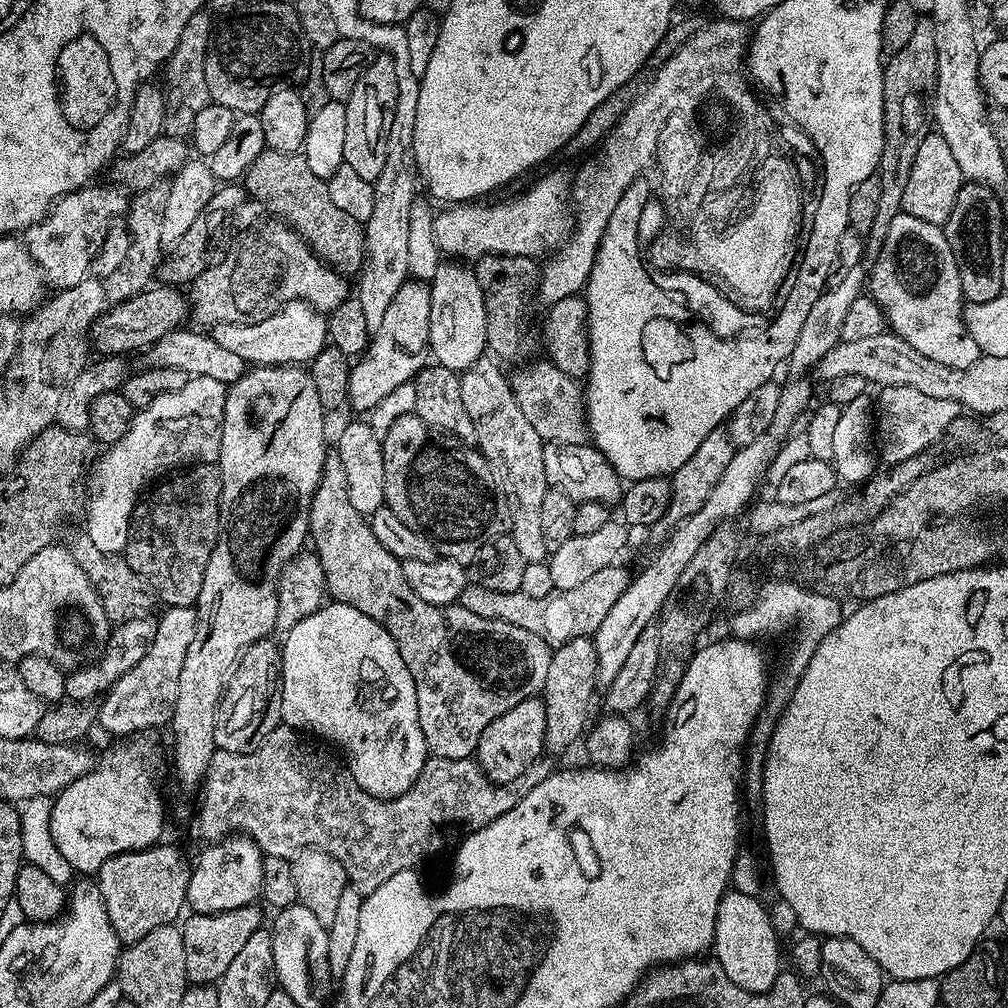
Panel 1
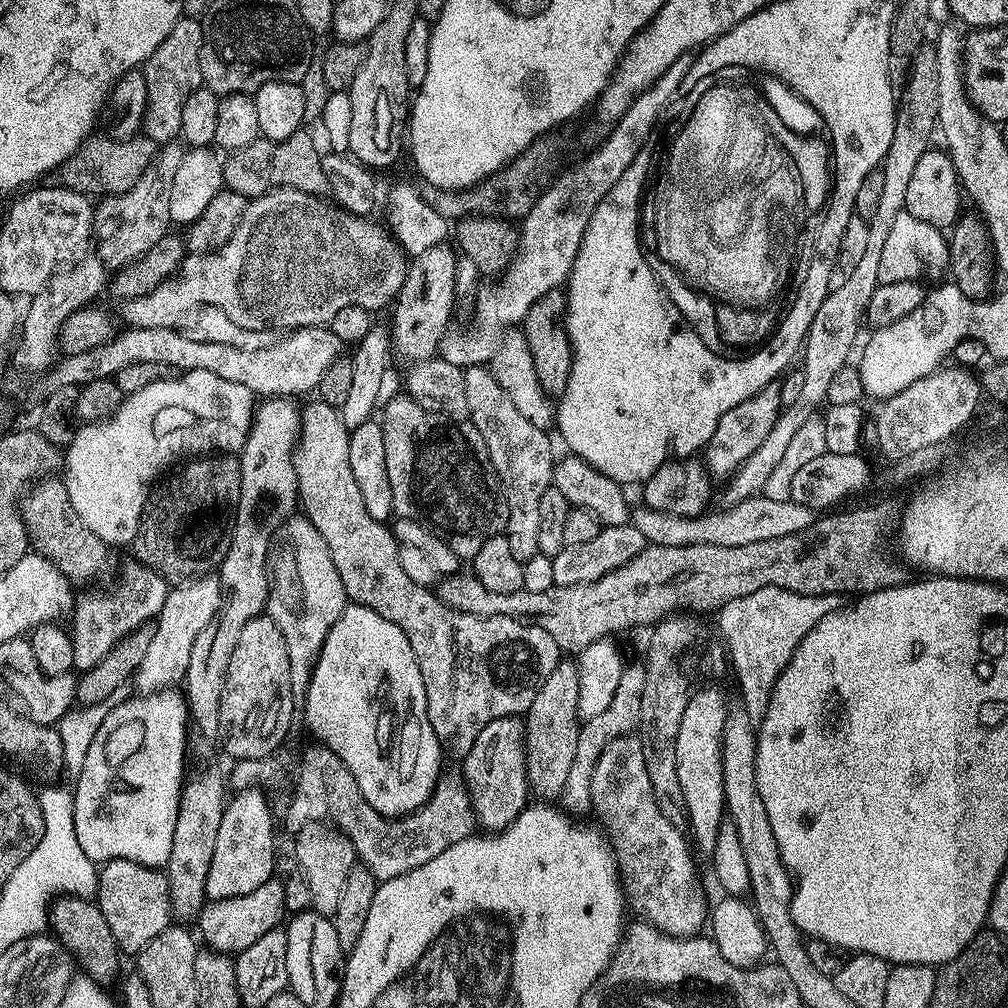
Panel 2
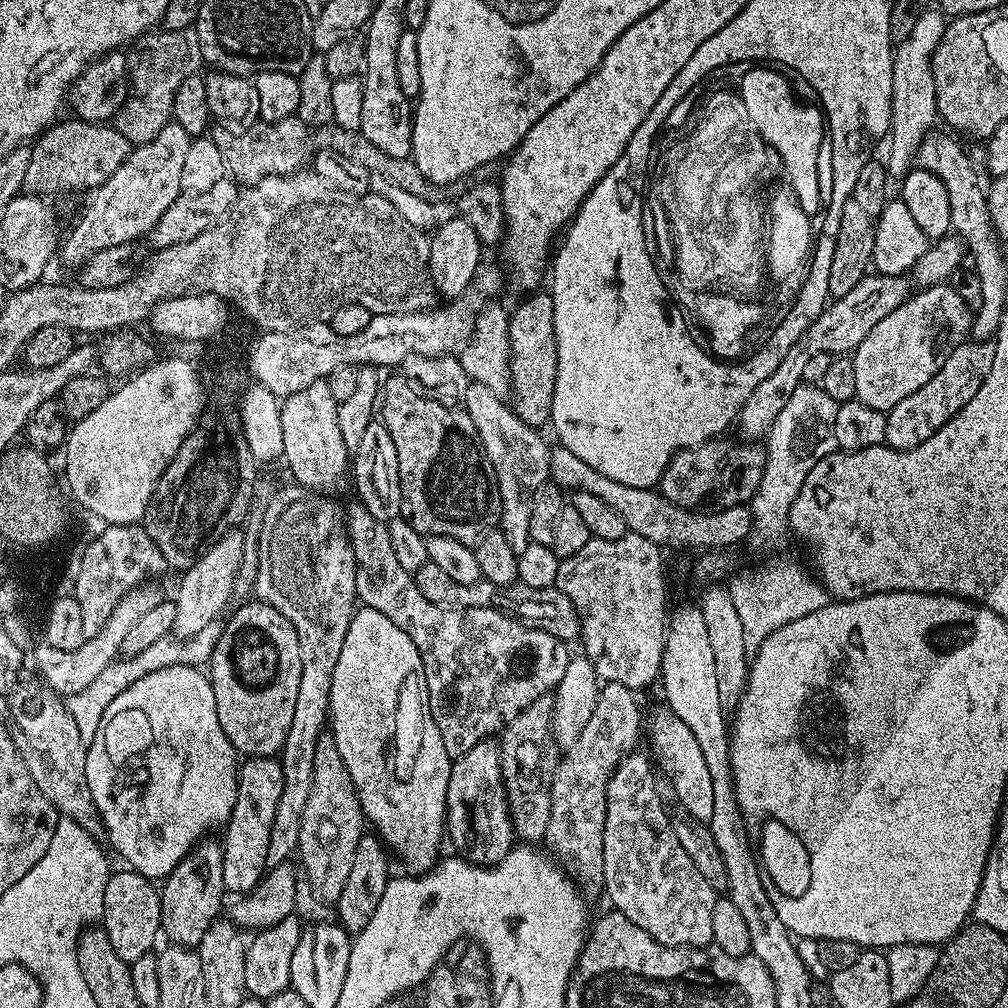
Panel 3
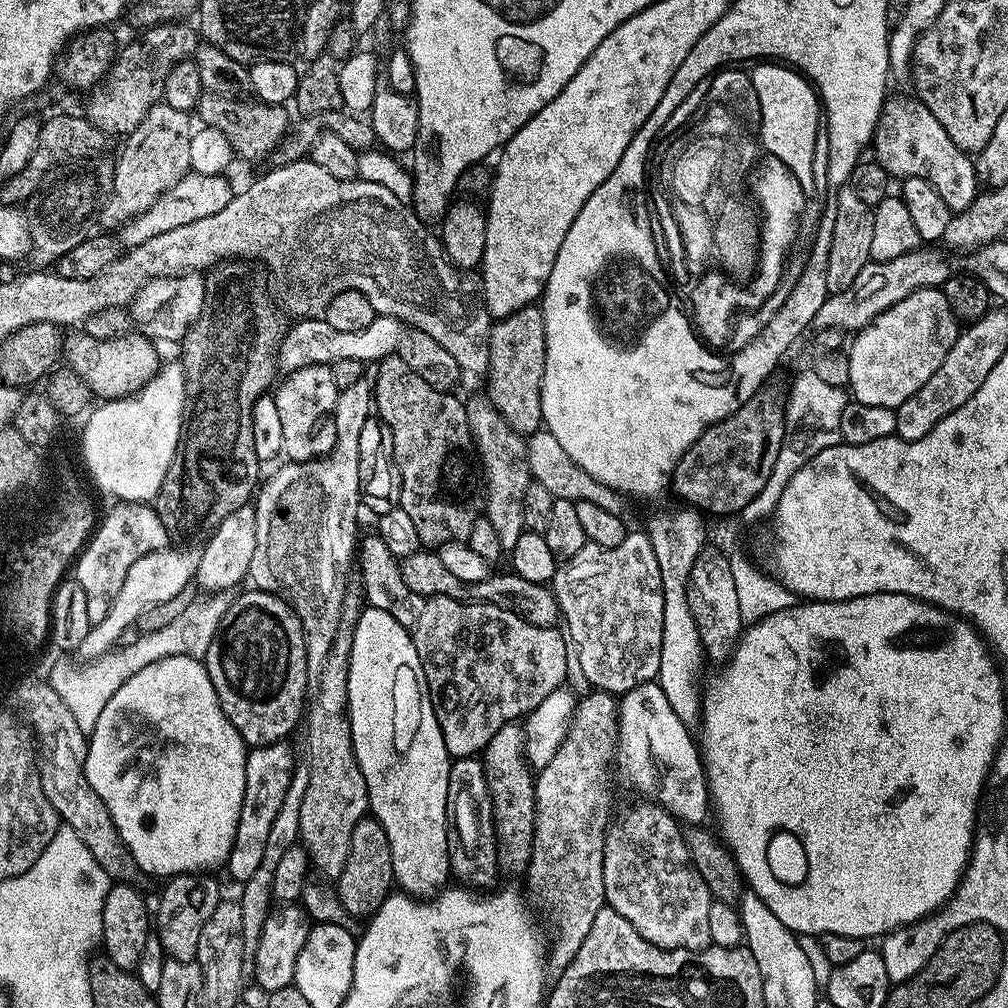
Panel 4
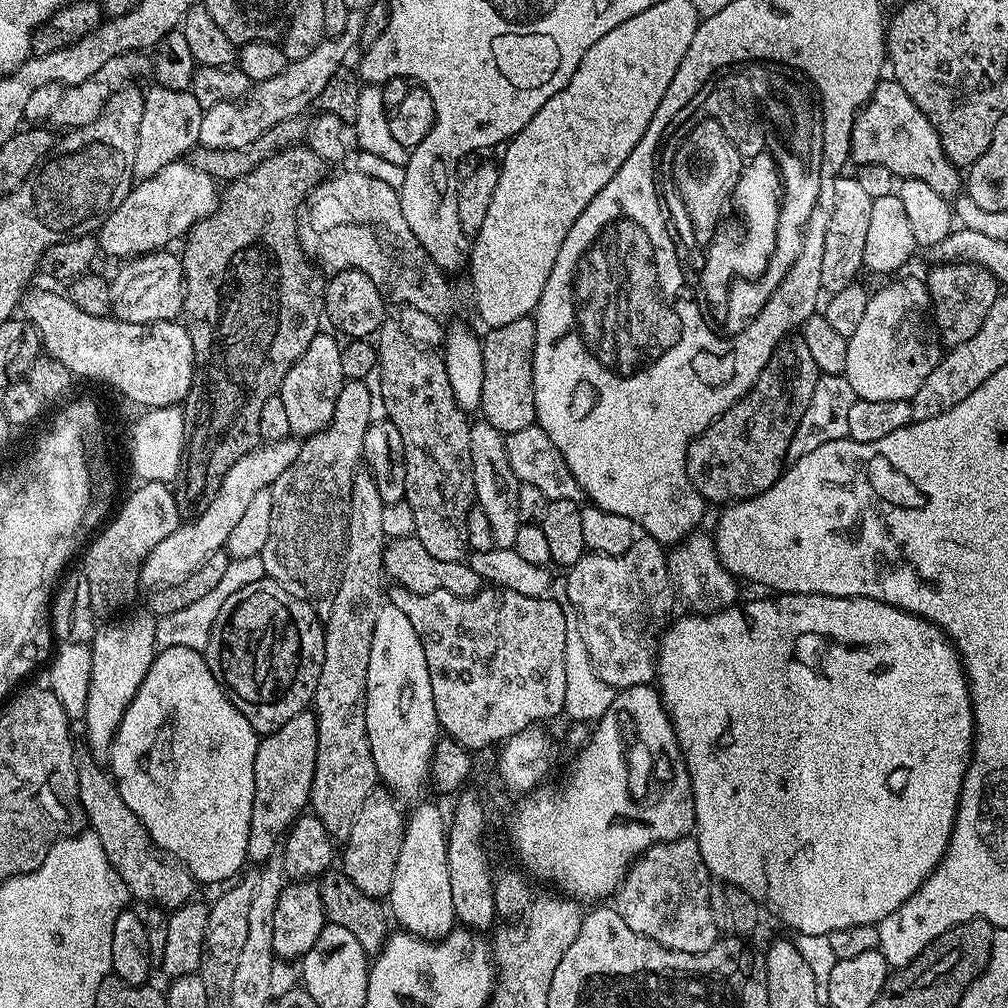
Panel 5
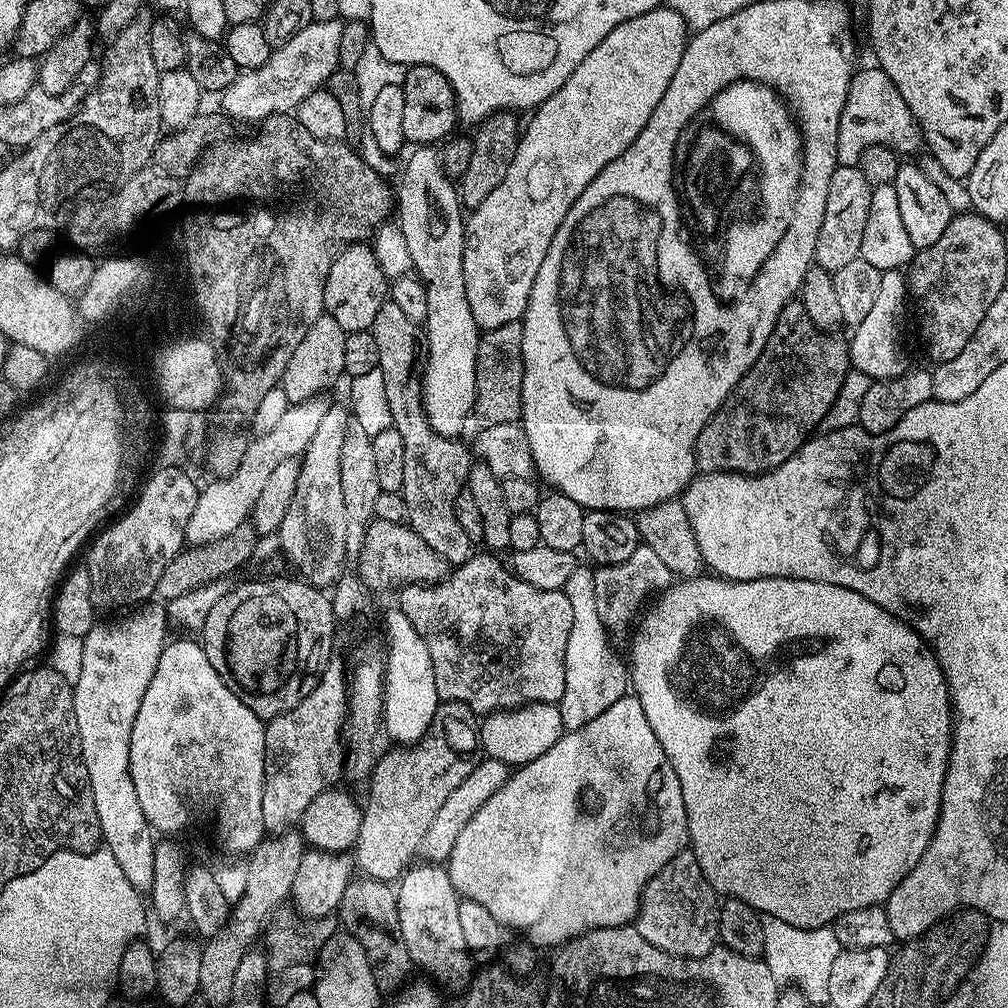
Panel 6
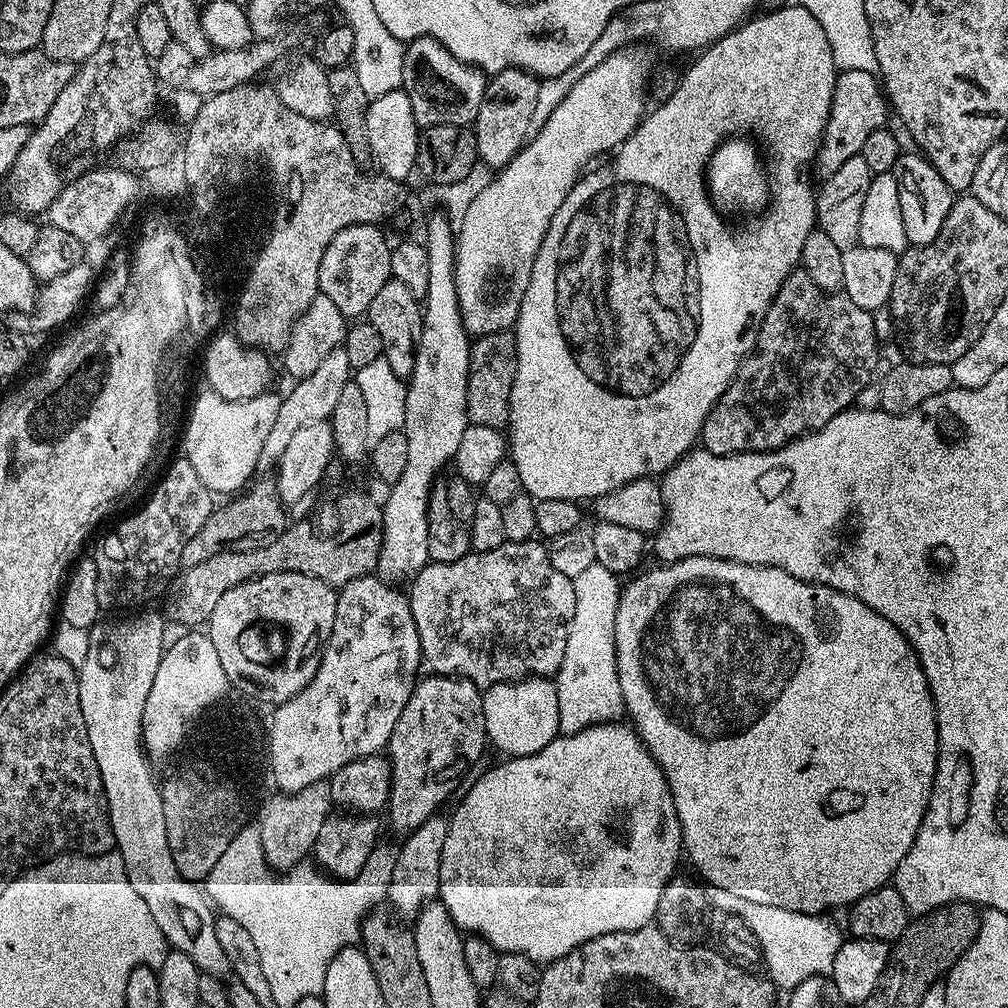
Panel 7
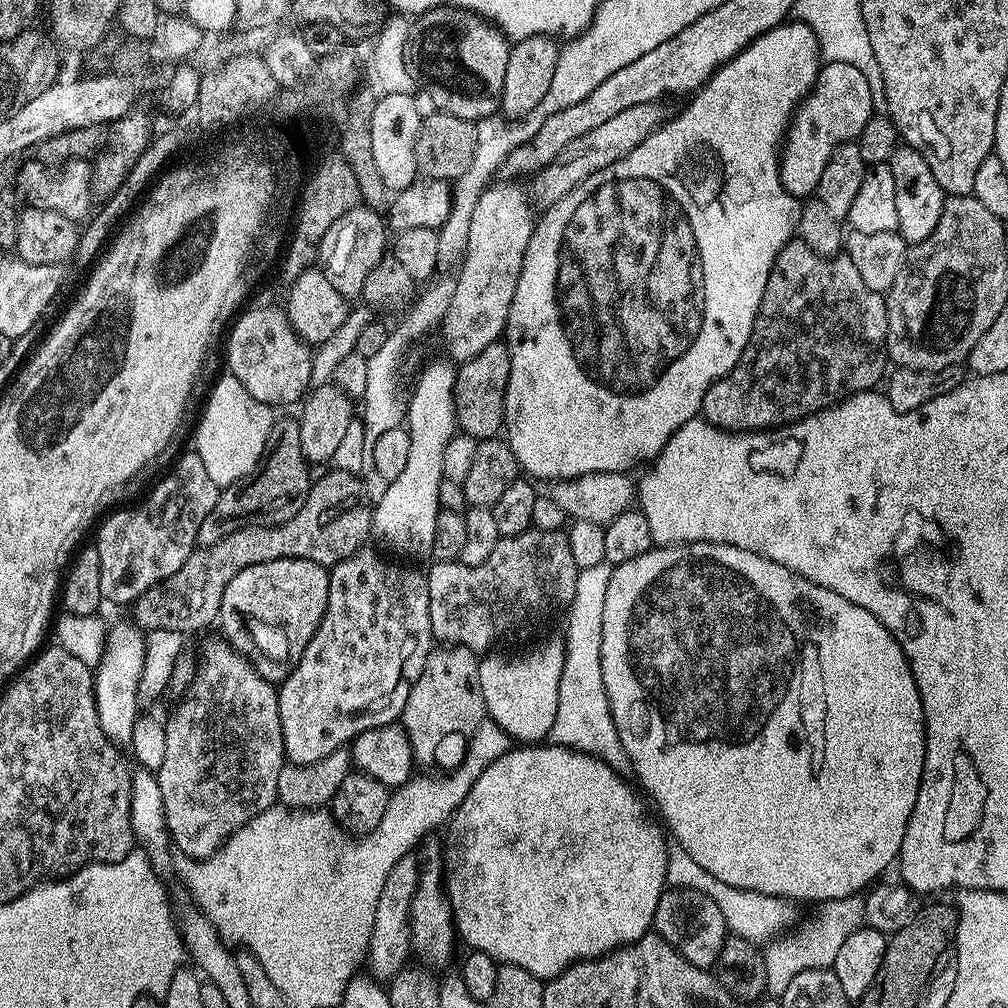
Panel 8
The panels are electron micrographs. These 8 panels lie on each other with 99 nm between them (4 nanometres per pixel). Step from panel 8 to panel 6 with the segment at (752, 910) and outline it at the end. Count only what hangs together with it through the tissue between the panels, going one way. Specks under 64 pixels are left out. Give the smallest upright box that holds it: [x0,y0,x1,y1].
[762,916,842,1006]

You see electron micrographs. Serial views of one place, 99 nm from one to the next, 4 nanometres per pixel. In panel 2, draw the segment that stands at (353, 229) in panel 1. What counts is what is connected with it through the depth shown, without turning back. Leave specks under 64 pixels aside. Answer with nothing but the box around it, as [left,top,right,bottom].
[223,130,328,198]

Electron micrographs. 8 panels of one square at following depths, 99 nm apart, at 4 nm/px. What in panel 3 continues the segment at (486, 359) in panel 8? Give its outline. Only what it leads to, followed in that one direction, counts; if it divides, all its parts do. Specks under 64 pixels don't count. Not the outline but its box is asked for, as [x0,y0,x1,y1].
[508,290,558,430]

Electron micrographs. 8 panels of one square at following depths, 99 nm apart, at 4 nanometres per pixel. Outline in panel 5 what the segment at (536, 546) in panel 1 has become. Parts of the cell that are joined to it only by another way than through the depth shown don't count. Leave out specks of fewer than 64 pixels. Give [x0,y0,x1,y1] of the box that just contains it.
[470,418,522,548]

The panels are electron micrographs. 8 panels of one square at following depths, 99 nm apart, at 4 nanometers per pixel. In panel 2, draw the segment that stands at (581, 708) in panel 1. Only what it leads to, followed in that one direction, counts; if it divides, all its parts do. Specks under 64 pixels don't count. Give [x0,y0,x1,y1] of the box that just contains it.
[524,658,581,802]

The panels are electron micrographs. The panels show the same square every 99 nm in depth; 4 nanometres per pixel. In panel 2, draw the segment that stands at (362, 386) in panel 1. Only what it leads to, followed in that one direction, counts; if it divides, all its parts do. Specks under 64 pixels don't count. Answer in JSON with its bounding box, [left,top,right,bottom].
[391,242,458,362]

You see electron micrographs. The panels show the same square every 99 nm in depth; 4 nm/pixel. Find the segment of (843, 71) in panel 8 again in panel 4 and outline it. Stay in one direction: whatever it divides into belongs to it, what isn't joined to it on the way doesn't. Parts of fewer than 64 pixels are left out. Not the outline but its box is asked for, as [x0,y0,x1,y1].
[871,95,978,214]

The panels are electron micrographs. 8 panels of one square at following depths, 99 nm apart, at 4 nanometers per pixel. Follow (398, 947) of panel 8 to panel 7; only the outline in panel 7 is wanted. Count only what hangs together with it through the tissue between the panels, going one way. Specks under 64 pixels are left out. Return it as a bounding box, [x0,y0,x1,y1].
[387,815,448,918]

